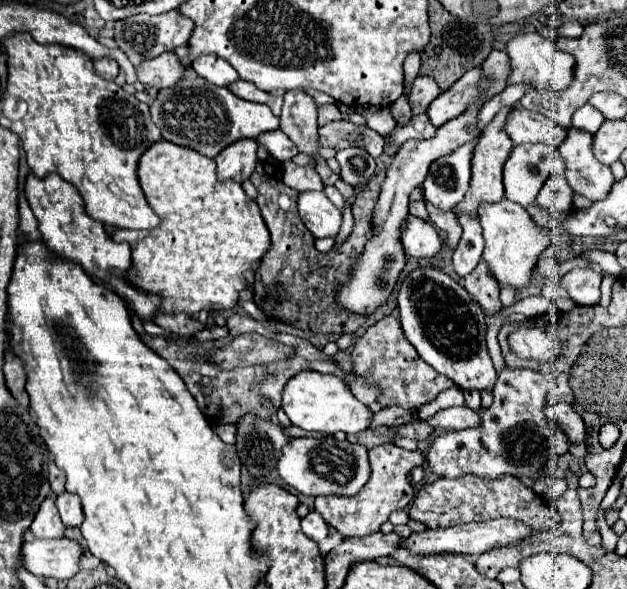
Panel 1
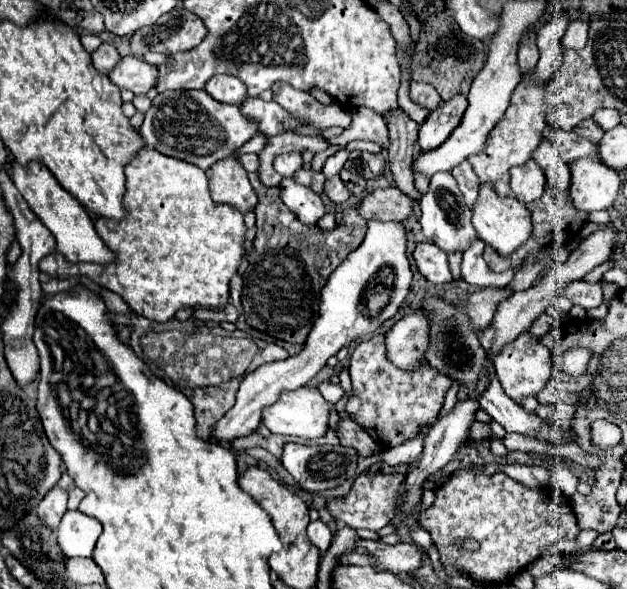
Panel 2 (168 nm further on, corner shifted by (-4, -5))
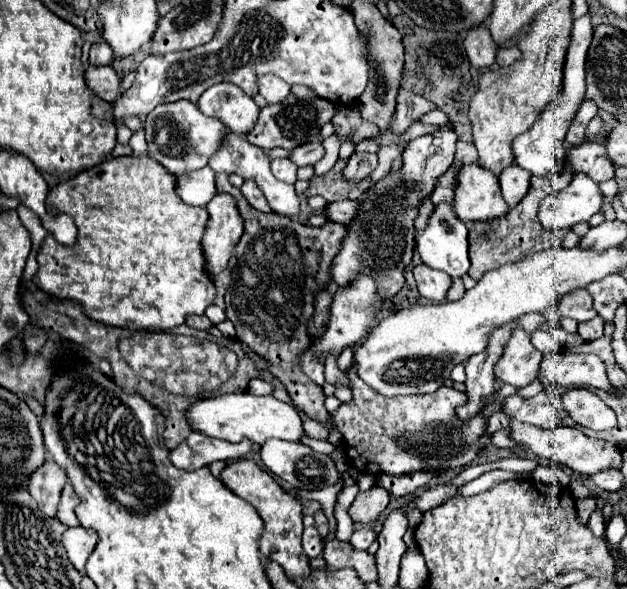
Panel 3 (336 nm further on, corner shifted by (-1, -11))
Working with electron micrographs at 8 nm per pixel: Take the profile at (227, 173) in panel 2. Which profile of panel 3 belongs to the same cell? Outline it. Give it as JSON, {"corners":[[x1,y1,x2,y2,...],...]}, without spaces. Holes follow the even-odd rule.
{"corners":[[216,192,206,206,210,220,204,234,204,256,208,260,208,272,218,276,234,254,234,248,244,232,244,218,230,194]]}

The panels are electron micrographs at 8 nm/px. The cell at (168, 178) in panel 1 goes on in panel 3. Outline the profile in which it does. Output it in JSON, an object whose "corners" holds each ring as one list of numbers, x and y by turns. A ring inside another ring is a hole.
{"corners":[[150,156,108,158,94,168,78,172,50,190,48,206,54,214,64,212,74,218,78,226,78,244,62,246,48,236,36,256,40,266,32,282,52,296,82,302,84,312,92,320,130,330,170,330,184,324,184,318,190,314,204,314,216,300,216,284,206,270,202,250,208,212,202,206,182,202,176,194,176,176,160,168]]}

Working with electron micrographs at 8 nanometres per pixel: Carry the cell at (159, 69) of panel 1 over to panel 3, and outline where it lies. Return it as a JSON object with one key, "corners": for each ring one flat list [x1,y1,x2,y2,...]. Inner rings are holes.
{"corners":[[102,66,102,68,86,68,86,80,88,86,94,88,96,96,100,96,102,100,108,102,116,102,118,98,122,98,122,80,116,74,116,70,112,66]]}

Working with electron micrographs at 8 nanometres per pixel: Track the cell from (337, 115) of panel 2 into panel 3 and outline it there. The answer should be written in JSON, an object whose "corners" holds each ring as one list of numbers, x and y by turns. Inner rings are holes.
{"corners":[[260,76,258,88,260,88,258,92,262,92,268,104,280,104,290,94,290,86,278,76]]}

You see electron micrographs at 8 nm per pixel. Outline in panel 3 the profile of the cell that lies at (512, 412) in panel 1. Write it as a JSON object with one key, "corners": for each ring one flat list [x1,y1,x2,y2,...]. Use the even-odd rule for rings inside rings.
{"corners":[[524,314,518,318,518,328,504,348,504,356,496,364,496,378,516,388,528,386,538,378,542,352,530,342,530,332,544,322,542,314]]}

